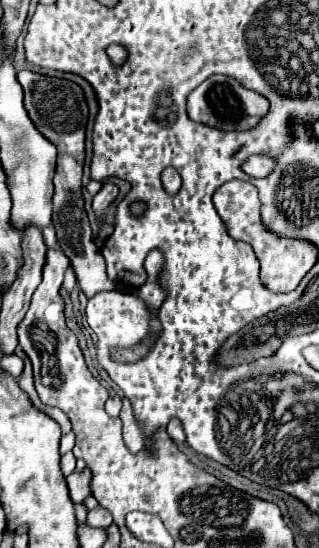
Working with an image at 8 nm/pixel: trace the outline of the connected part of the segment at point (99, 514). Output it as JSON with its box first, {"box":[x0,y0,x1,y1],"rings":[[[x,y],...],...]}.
{"box":[87,506,113,528],"rings":[[[101,506],[89,510],[89,514],[87,514],[87,524],[93,526],[93,528],[107,528],[111,522],[113,522],[111,514]]]}

